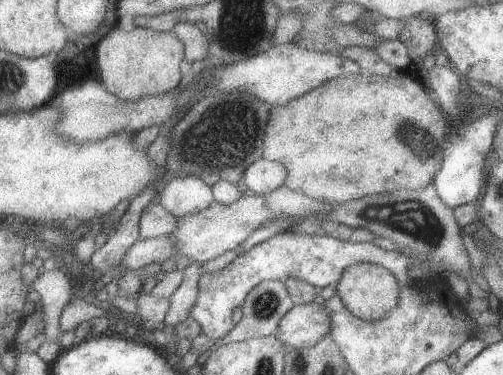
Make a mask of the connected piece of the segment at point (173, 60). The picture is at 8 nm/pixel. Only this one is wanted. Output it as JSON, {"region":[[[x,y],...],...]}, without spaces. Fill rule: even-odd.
{"region":[[[118,26],[109,33],[97,48],[101,74],[106,87],[126,101],[165,95],[181,86],[186,42],[175,32],[166,33],[138,26],[125,31]]]}

